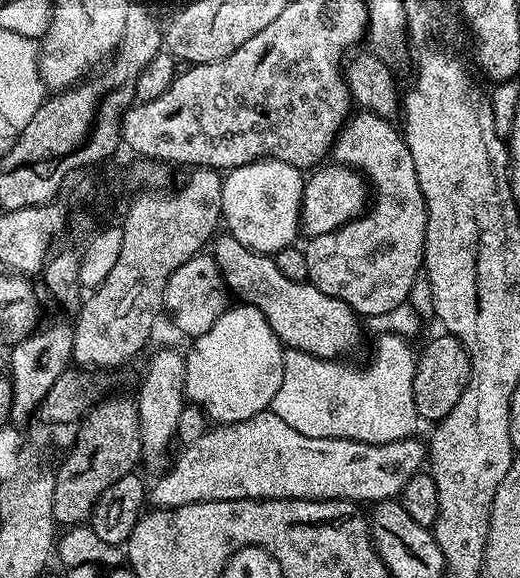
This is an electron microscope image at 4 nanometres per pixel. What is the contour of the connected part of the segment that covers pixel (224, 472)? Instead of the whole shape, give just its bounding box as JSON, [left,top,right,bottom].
[149,409,429,509]

